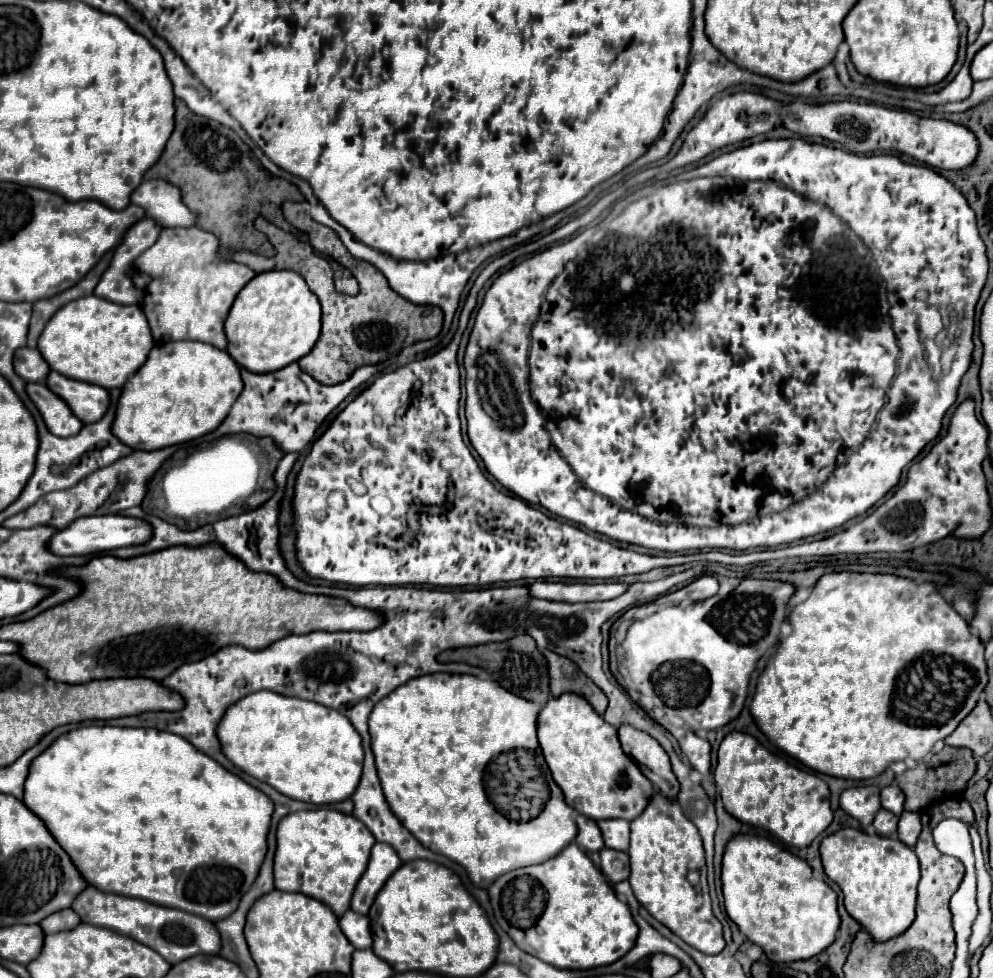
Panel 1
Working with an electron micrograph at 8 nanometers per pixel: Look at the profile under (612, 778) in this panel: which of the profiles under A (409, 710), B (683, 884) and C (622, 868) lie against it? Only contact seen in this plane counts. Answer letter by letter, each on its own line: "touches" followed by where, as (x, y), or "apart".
A: touches (548, 765)
B: touches (644, 807)
C: apart

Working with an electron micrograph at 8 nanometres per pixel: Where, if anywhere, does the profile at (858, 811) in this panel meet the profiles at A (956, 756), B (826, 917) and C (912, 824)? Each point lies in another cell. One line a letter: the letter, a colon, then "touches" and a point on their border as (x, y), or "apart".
A: apart
B: apart
C: apart

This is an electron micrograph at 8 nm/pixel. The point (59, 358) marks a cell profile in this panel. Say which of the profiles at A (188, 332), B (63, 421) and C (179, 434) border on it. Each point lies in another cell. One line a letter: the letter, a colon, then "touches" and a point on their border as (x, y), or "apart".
A: touches (147, 322)
B: apart
C: touches (139, 366)

